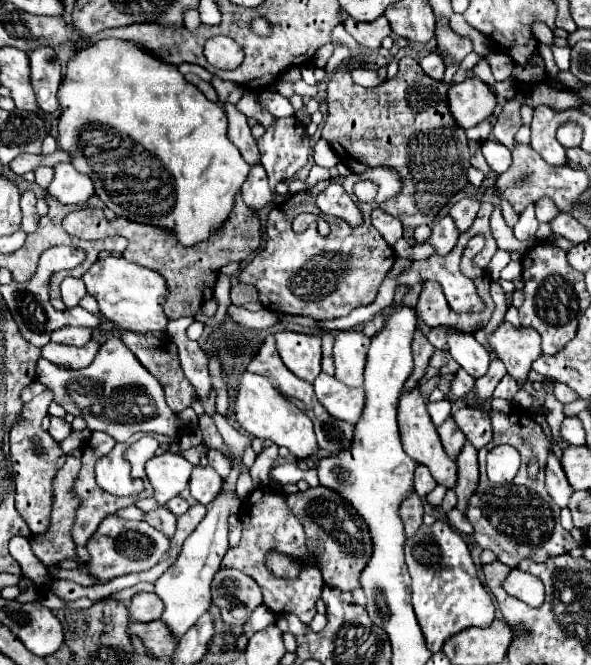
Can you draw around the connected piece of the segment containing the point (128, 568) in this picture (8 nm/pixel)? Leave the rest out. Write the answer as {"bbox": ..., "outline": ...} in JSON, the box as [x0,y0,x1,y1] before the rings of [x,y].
{"bbox":[86,515,170,581],"outline":[[[108,515],[86,545],[90,553],[90,563],[86,567],[100,581],[110,581],[126,573],[152,569],[156,563],[160,563],[160,559],[164,559],[168,547],[170,539],[164,537],[164,533],[160,533],[158,529],[150,527],[146,521],[122,521],[116,515]]]}

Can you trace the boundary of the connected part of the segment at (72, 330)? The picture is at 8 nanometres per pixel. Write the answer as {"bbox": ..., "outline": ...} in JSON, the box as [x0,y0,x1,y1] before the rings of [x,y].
{"bbox":[52,327,92,347],"outline":[[[62,327],[52,333],[54,343],[74,345],[74,347],[82,347],[84,343],[88,343],[90,337],[92,337],[92,331],[88,331],[84,327]]]}

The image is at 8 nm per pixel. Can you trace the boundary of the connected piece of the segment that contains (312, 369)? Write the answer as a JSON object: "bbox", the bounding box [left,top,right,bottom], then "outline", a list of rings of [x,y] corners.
{"bbox":[276,331,320,383],"outline":[[[282,331],[276,333],[276,345],[284,365],[300,379],[314,383],[320,373],[320,337]]]}

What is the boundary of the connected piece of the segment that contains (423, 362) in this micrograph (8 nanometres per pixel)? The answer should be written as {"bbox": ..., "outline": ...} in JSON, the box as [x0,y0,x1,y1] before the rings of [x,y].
{"bbox":[404,331,434,391],"outline":[[[416,331],[414,341],[412,341],[414,371],[412,371],[412,375],[408,377],[408,381],[406,381],[406,385],[404,385],[406,391],[412,391],[412,389],[418,387],[418,381],[426,375],[426,367],[428,367],[428,361],[430,361],[430,357],[432,357],[432,353],[434,353],[434,347],[426,341],[426,337],[424,337],[420,331]]]}

